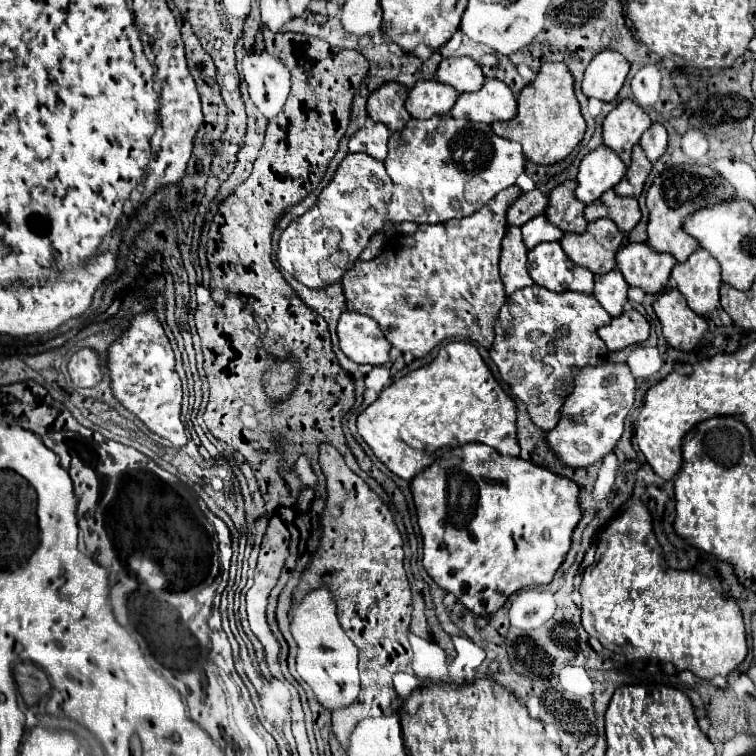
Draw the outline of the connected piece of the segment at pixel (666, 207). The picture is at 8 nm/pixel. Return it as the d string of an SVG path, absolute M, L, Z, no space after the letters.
M682 164L668 168L660 172L646 196L646 206L650 212L650 222L648 222L648 244L656 252L670 252L678 262L686 262L686 258L698 250L698 240L694 240L690 234L682 230L684 218L694 214L694 210L706 208L710 204L718 204L722 200L734 200L736 190L710 166L706 164Z

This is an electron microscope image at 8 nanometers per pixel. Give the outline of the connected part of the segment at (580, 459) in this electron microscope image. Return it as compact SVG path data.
M600 364L582 368L576 376L572 394L566 398L558 428L546 434L548 446L556 456L574 468L590 466L614 450L624 432L624 418L634 404L636 380L628 364Z

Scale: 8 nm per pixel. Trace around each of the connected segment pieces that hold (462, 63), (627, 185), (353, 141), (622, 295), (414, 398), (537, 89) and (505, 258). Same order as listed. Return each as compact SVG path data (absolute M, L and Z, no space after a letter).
M452 56L442 60L438 80L462 92L476 92L484 84L484 72L470 56Z
M636 144L634 150L632 150L632 164L628 166L628 170L626 170L624 178L620 180L620 184L614 186L614 192L618 196L634 196L634 198L638 198L650 170L652 170L650 160L642 152L642 148Z
M374 124L370 128L360 128L352 138L350 138L350 152L364 152L370 154L376 160L386 158L386 142L388 142L388 128L384 124Z
M612 270L602 276L594 276L594 298L602 304L602 308L610 316L618 316L624 312L628 302L628 284L620 270Z
M450 342L442 346L438 356L430 364L412 370L406 376L392 382L358 416L356 426L358 426L358 434L372 448L376 458L390 472L394 472L404 480L412 480L418 472L428 468L436 460L434 452L442 446L456 448L466 442L484 442L490 444L492 448L498 448L498 452L506 456L520 454L520 446L516 440L516 404L496 382L490 368L478 354L476 346L468 342Z
M544 64L534 82L518 96L518 114L512 122L492 124L492 130L508 140L516 140L524 148L524 156L534 164L556 164L564 160L582 140L586 122L574 94L574 78L566 64Z
M510 226L504 238L502 256L500 256L500 274L504 280L506 294L512 294L532 284L532 278L528 276L528 270L526 270L526 254L528 254L528 248L522 244L520 228Z

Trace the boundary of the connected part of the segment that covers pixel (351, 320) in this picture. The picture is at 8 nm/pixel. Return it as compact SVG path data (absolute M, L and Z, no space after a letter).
M350 310L342 312L338 320L338 340L340 350L356 364L382 366L390 362L392 344L370 316Z

